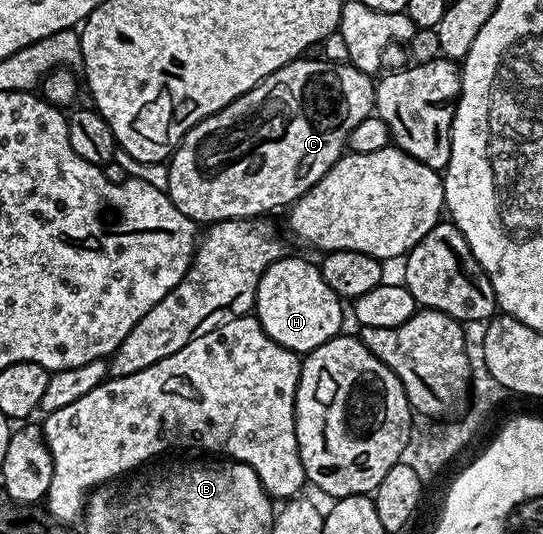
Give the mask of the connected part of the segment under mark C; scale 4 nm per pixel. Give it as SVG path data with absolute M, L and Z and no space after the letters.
M323 58L308 59L292 60L286 66L274 70L274 74L270 74L258 86L254 86L249 92L242 94L237 100L230 102L212 116L207 116L206 119L197 122L181 138L179 146L174 149L167 161L168 187L166 191L174 202L174 206L178 206L178 210L182 210L182 214L186 214L186 218L195 220L197 225L207 226L215 224L217 220L260 218L265 214L272 214L268 212L274 211L275 208L287 209L295 204L298 198L302 198L302 194L306 194L306 190L310 190L310 186L314 186L318 182L318 178L322 178L322 174L326 174L326 170L330 170L330 166L334 166L334 162L338 162L341 156L345 155L346 141L350 130L354 130L354 126L358 126L358 122L362 122L362 118L373 115L376 102L376 86L373 77L347 62L335 64L334 61Z

